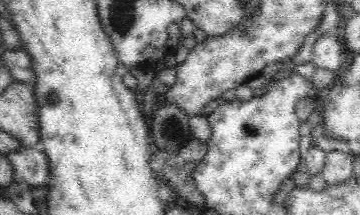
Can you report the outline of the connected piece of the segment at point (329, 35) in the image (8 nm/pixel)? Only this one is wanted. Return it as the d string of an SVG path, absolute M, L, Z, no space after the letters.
M329 31L321 34L312 50L312 60L315 70L326 69L338 73L343 62L344 47L339 42L339 33Z

